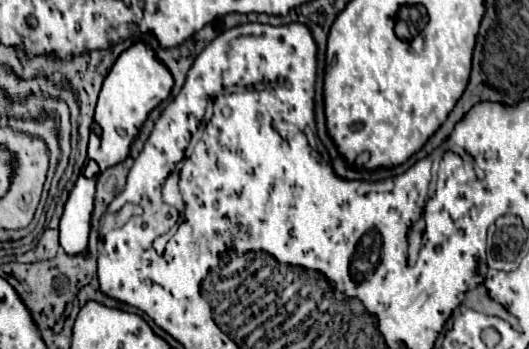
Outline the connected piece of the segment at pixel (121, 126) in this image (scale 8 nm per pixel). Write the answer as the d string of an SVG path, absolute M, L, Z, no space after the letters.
M136 42L134 46L124 50L102 84L102 92L94 116L94 122L98 122L102 128L102 136L90 138L88 154L102 154L102 156L114 154L114 162L110 164L122 162L128 156L130 144L136 138L140 126L144 124L148 112L168 98L172 86L174 86L174 78L170 70L156 58L150 44Z

